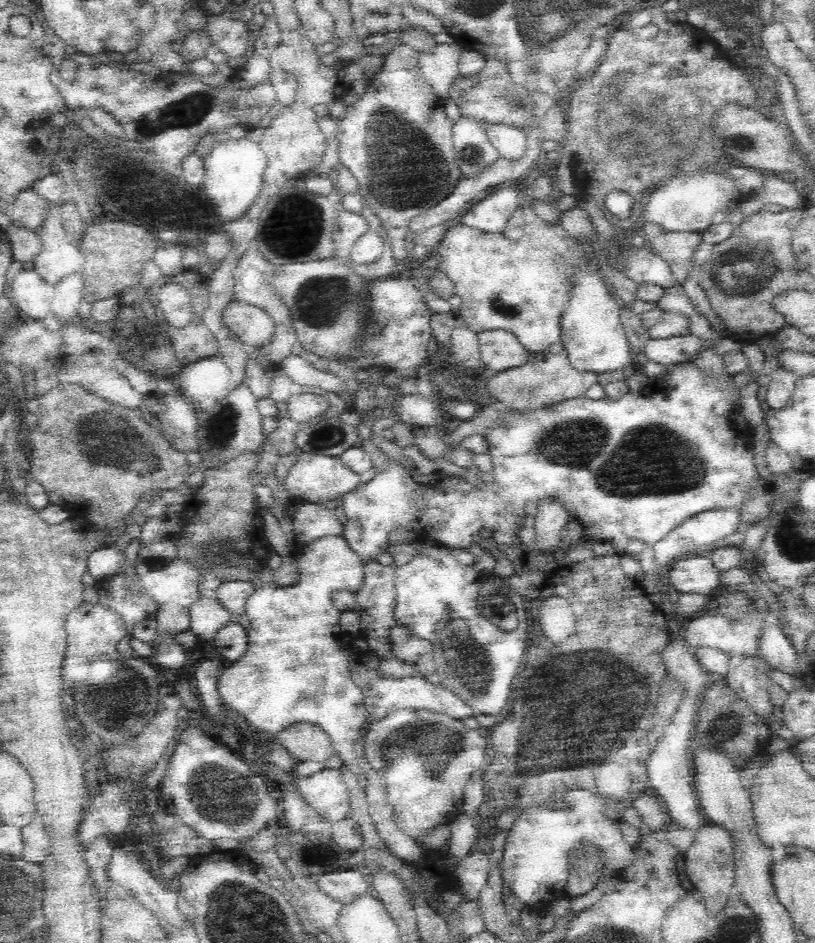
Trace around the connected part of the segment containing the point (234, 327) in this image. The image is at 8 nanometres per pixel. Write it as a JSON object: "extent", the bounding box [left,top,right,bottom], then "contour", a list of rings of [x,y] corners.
{"extent":[224,302,276,350],"contour":[[[232,302],[224,312],[224,322],[234,336],[254,350],[268,346],[276,336],[276,322],[262,308],[244,302]]]}

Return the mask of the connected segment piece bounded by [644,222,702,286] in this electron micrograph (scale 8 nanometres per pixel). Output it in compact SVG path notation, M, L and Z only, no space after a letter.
M644 222L644 236L646 242L650 242L652 252L672 268L674 278L678 278L680 286L684 286L686 276L696 272L694 252L702 244L702 234L670 232L654 222Z

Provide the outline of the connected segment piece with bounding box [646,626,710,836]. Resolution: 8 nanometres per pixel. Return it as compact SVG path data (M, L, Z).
M684 626L672 630L670 644L668 644L668 648L664 652L664 664L666 664L666 672L674 680L684 684L684 688L686 688L684 690L684 704L680 704L678 714L672 718L672 722L670 722L668 730L664 732L662 740L658 742L654 752L650 754L650 758L646 762L646 768L648 768L650 786L656 790L654 794L660 796L668 804L668 812L670 812L668 822L672 822L678 828L684 828L686 832L692 832L696 836L696 832L702 828L702 822L706 822L706 818L698 810L700 800L698 800L698 796L694 792L694 772L692 772L692 748L694 746L688 746L688 744L694 742L694 740L690 740L690 734L694 734L692 728L696 730L696 704L700 700L702 688L706 686L706 682L710 682L710 678L700 668L700 664L698 664L698 660L694 656L694 650L684 642L682 630L684 630Z

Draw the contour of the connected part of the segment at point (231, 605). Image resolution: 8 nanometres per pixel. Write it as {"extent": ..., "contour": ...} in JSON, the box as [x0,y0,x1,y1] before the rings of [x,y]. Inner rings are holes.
{"extent":[216,580,256,620],"contour":[[[230,580],[222,584],[216,592],[216,598],[220,606],[230,612],[230,616],[236,620],[238,616],[246,614],[246,602],[256,592],[256,582],[242,582],[242,580]]]}

